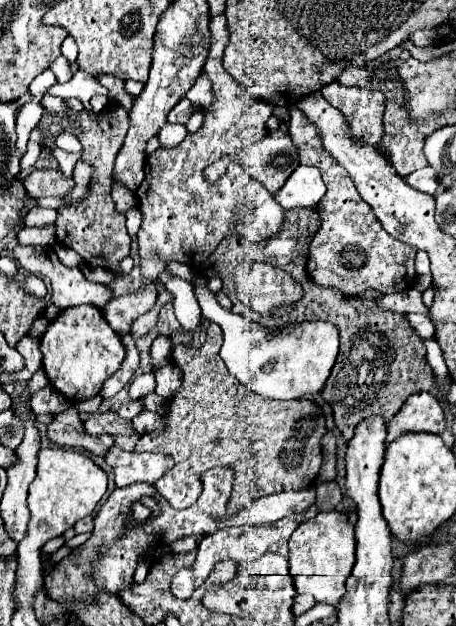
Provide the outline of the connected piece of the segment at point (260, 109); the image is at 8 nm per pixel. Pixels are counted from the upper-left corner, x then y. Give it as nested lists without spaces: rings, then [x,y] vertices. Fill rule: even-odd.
[[[212,17],[210,33],[210,55],[206,59],[204,73],[212,81],[216,101],[208,109],[206,121],[196,133],[188,133],[186,139],[176,147],[156,149],[146,159],[146,177],[136,189],[138,209],[142,213],[142,227],[138,231],[138,255],[144,283],[136,293],[120,295],[104,307],[104,317],[118,335],[130,333],[132,323],[156,305],[156,281],[158,275],[166,271],[170,261],[186,263],[190,269],[196,269],[224,237],[232,235],[232,221],[242,201],[250,201],[250,205],[254,205],[254,241],[264,241],[276,235],[284,221],[284,209],[256,179],[248,177],[242,165],[238,165],[238,153],[266,137],[266,121],[272,115],[272,105],[252,97],[222,69],[222,53],[230,41],[226,17]],[[224,155],[232,159],[228,173],[216,185],[210,185],[204,179],[202,169]]]

